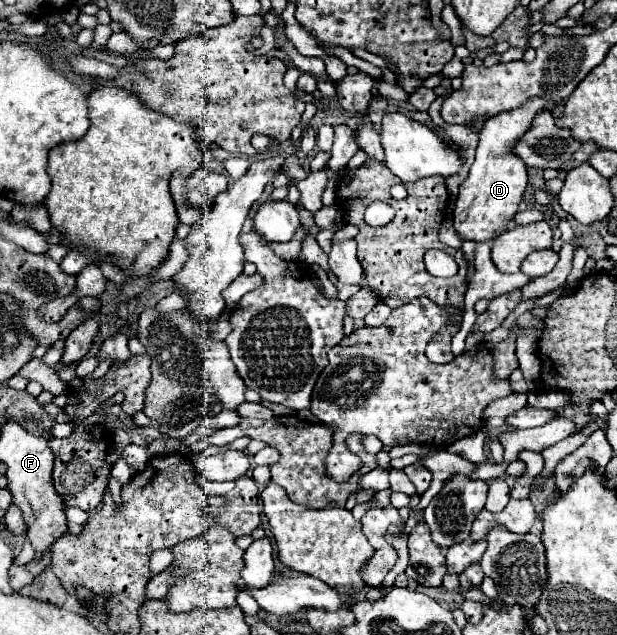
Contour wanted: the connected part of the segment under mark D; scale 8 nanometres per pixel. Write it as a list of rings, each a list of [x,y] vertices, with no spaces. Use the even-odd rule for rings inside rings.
[[[530,99],[530,103],[524,103],[514,111],[498,113],[484,123],[484,129],[480,131],[476,159],[470,167],[468,179],[460,185],[454,207],[454,229],[462,241],[484,243],[508,231],[508,223],[518,213],[518,205],[528,183],[526,165],[522,163],[522,159],[514,157],[512,147],[526,133],[536,111],[542,111],[544,105],[546,103],[542,103],[542,99]]]

